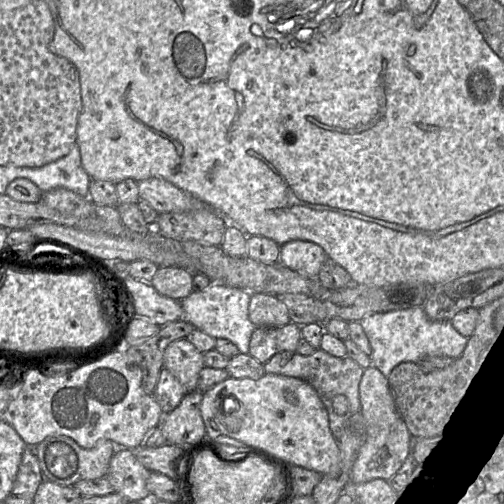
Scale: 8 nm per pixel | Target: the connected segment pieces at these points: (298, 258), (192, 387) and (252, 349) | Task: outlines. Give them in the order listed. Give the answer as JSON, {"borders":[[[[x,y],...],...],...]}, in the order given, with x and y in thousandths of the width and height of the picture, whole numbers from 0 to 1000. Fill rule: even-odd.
{"borders":[[[[583,476],[556,490],[554,522],[613,554],[629,554],[649,514],[645,498],[615,478]]],[[[357,673],[327,692],[323,730],[357,758],[369,780],[393,776],[395,742],[407,728],[403,704],[371,673]]],[[[579,639],[560,649],[508,649],[494,679],[494,704],[526,722],[552,700],[587,698],[597,671],[597,647]]]]}

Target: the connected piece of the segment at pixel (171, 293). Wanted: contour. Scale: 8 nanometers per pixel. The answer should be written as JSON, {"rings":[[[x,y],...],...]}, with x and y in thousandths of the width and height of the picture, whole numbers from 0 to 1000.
{"rings":[[[315,530],[300,565],[317,585],[359,597],[381,581],[383,546],[359,530]]]}

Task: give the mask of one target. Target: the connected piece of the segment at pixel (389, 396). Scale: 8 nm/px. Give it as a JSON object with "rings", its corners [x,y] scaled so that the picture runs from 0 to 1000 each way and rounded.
{"rings":[[[734,726],[722,734],[712,762],[712,790],[716,819],[726,835],[728,863],[700,925],[698,962],[748,948],[784,948],[786,940],[802,927],[823,925],[827,867],[817,865],[806,835],[786,806],[770,750],[746,728]]]}

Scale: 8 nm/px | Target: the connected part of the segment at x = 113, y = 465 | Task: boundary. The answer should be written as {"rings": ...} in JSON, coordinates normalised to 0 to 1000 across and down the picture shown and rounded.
{"rings":[[[244,891],[224,901],[210,948],[224,966],[224,978],[240,982],[248,994],[296,996],[298,976],[292,970],[290,954],[298,938],[300,935],[272,913],[262,891]]]}

